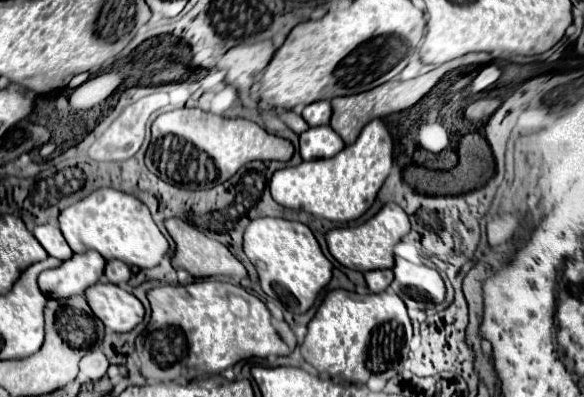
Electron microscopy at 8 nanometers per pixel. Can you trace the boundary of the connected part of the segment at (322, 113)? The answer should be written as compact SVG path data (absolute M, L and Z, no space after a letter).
M318 101L318 103L310 103L304 107L302 111L302 117L304 121L310 125L310 127L316 127L316 125L328 125L330 121L330 101Z

